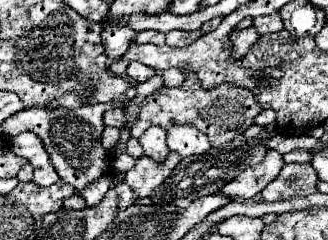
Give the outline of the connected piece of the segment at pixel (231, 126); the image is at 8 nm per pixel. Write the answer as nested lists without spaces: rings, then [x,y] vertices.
[[[182,69],[182,73],[184,83],[180,87],[162,87],[142,101],[140,113],[130,131],[134,137],[140,137],[150,123],[164,129],[170,129],[176,123],[192,123],[196,129],[208,135],[212,147],[222,147],[224,143],[232,141],[232,137],[242,135],[250,125],[254,125],[254,117],[264,111],[254,93],[244,87],[222,83],[214,89],[204,89],[200,79],[190,69]]]

